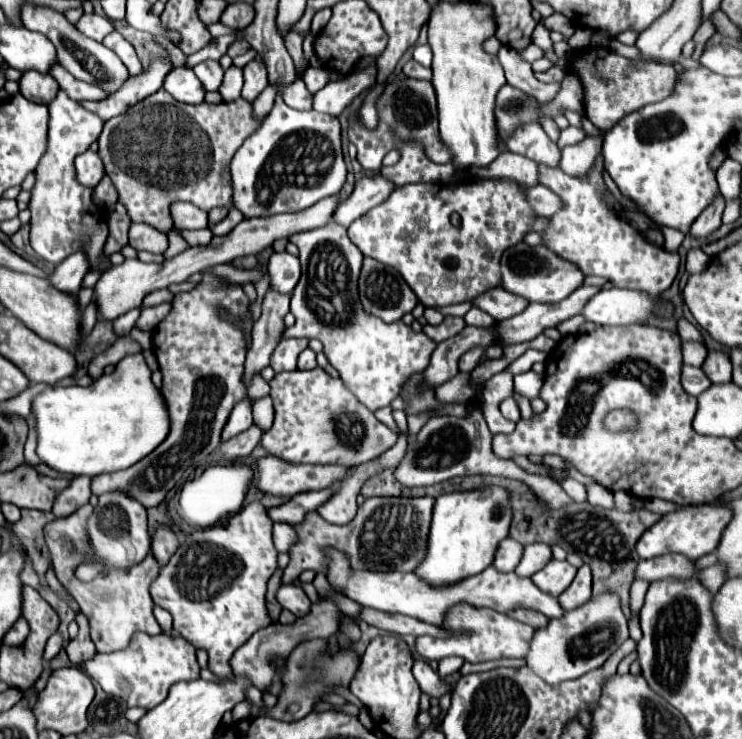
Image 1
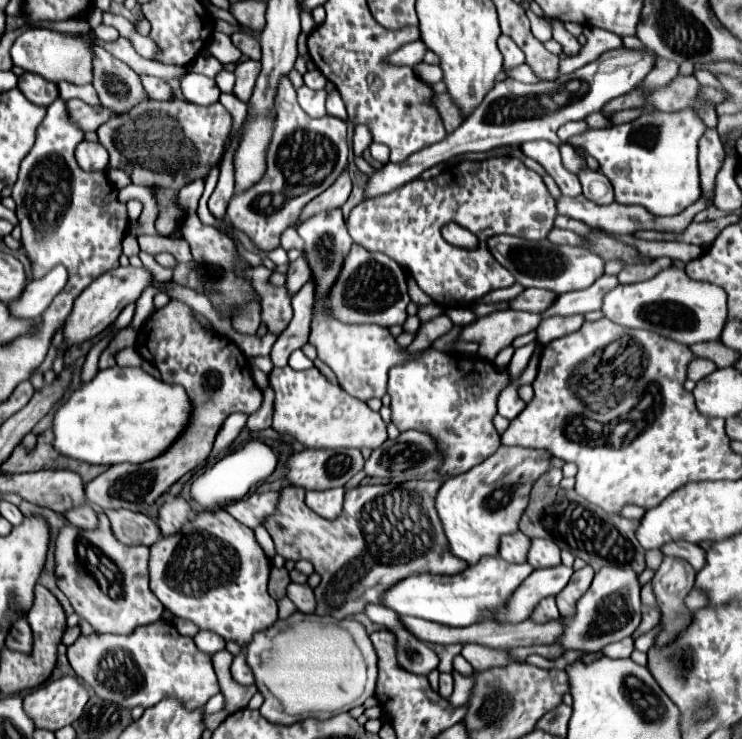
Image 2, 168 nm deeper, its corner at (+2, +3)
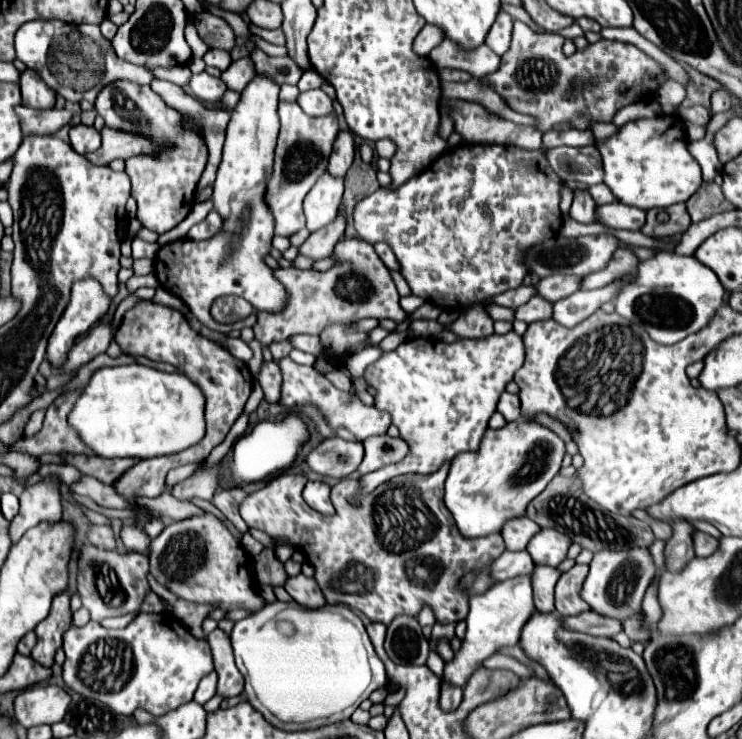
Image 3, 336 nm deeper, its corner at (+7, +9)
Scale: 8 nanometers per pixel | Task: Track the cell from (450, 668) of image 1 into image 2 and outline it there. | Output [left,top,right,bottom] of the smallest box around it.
[461,644,514,671]

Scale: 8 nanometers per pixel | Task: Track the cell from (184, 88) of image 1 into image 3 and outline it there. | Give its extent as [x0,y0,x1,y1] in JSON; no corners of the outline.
[189,71,227,103]

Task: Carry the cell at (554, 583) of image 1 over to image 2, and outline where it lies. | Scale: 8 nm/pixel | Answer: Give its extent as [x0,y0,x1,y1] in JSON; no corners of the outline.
[494,565,572,623]

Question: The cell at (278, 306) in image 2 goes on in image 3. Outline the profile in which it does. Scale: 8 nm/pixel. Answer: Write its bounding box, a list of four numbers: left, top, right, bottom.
[253,237,407,345]

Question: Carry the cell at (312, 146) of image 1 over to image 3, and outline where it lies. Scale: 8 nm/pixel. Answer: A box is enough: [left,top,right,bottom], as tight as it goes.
[265,101,341,237]

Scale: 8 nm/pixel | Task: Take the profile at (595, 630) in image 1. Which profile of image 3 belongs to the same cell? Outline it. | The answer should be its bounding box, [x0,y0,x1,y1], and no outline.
[581,549,657,623]

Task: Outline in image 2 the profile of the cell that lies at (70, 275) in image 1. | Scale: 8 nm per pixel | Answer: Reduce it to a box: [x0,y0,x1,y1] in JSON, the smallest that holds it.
[8,265,68,319]

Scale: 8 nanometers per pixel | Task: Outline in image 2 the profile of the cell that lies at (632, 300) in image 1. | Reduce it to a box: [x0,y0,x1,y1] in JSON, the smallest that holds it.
[604,265,726,345]

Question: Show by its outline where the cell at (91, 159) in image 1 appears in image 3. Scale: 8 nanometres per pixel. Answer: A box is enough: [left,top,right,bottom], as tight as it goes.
[69,125,101,155]

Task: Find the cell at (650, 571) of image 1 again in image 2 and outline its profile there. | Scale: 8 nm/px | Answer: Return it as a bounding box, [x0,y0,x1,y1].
[662,541,706,571]

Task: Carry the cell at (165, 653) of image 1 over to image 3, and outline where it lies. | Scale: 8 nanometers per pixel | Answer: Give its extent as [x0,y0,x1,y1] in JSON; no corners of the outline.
[63,613,213,717]

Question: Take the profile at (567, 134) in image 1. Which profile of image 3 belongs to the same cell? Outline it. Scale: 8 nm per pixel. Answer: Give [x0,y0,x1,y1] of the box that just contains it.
[595,115,701,209]

